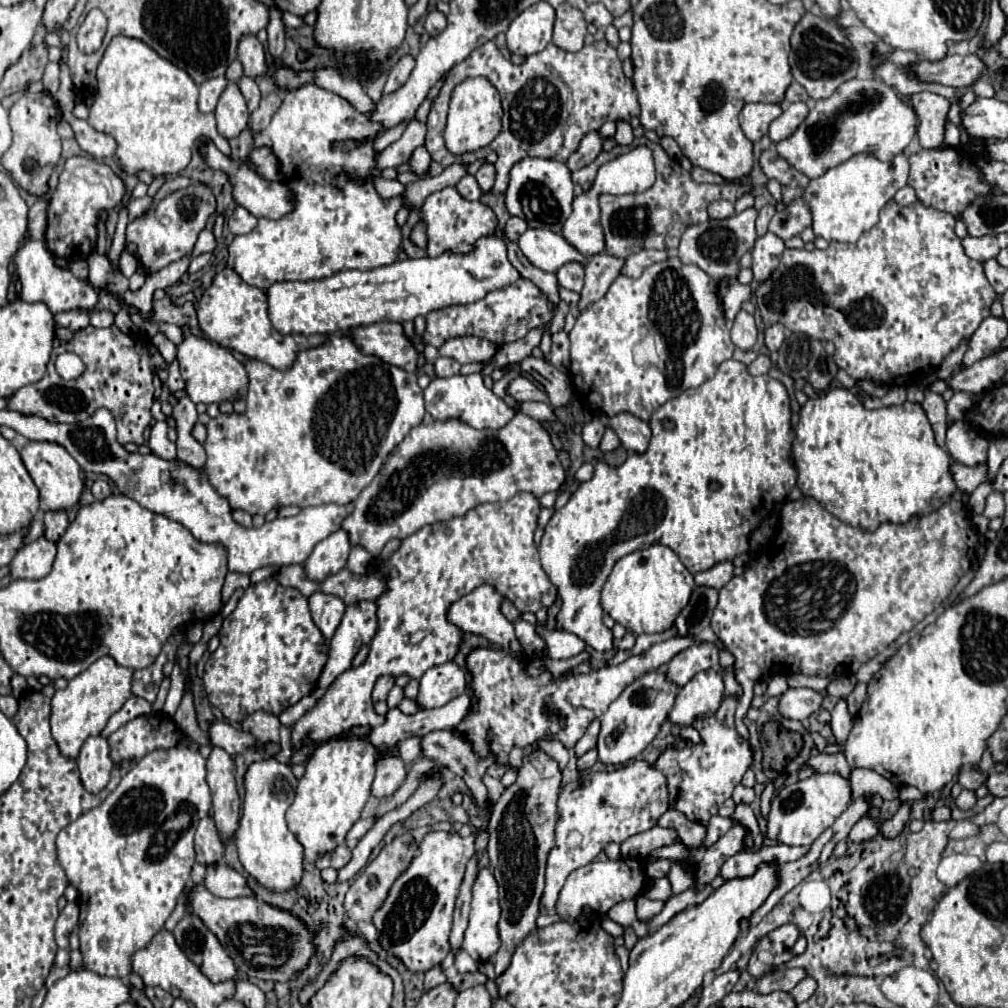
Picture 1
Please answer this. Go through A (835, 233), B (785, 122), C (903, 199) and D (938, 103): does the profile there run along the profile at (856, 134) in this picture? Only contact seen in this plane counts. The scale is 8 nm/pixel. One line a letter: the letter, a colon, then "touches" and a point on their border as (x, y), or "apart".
A: touches (859, 153)
B: touches (796, 129)
C: apart
D: touches (916, 116)

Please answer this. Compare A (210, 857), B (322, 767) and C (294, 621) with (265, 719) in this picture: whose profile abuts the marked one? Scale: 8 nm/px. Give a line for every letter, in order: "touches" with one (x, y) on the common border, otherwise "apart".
A: apart
B: apart
C: touches (263, 711)

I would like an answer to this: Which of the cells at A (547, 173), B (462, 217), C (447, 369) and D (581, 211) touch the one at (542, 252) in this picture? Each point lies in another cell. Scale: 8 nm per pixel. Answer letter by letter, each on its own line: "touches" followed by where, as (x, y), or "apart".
A: touches (545, 229)
B: apart
C: apart
D: touches (572, 245)

